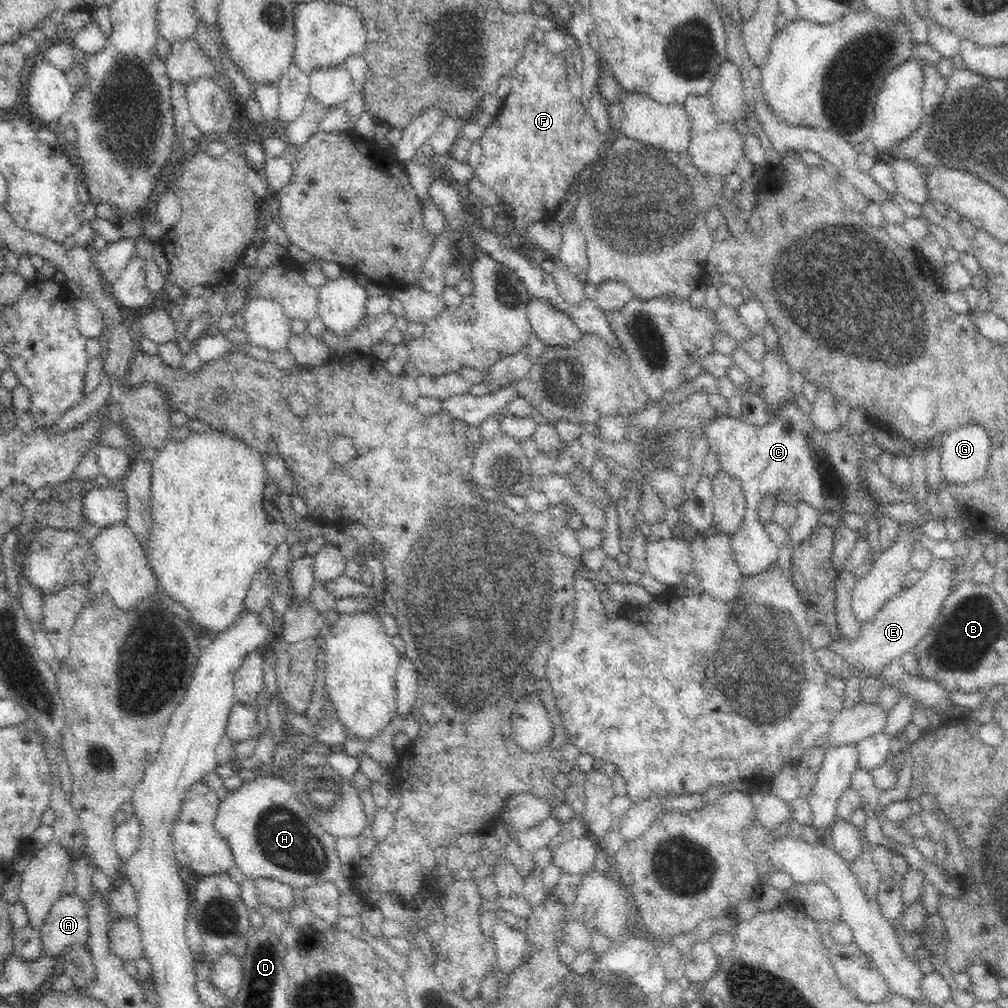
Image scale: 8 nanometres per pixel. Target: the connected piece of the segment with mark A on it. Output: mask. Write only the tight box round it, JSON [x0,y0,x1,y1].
[39,890,89,957]

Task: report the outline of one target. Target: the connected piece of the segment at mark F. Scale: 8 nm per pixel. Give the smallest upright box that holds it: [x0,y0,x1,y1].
[467,39,605,236]

